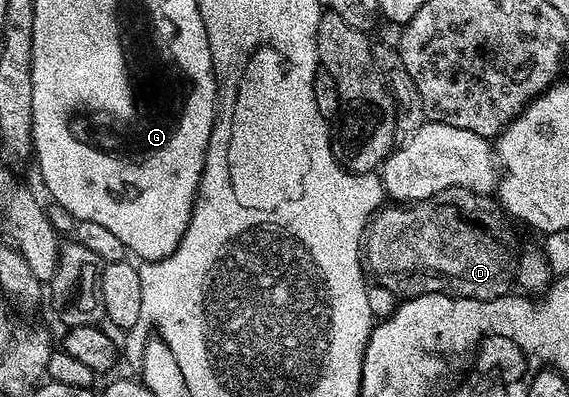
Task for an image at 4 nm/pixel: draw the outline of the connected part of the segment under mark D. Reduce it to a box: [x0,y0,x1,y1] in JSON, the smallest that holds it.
[364,186,520,302]

